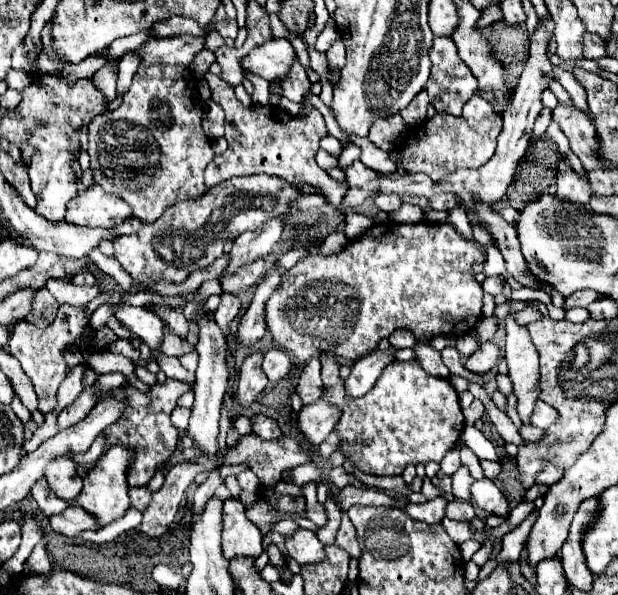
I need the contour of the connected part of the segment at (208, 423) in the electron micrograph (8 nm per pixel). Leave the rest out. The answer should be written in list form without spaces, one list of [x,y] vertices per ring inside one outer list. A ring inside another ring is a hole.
[[[207,309],[193,313],[189,317],[189,321],[199,327],[199,333],[197,333],[199,343],[195,347],[195,351],[199,353],[199,367],[197,367],[197,381],[195,381],[195,387],[193,387],[195,405],[191,409],[187,435],[195,441],[195,445],[201,449],[201,453],[213,455],[215,451],[219,451],[219,441],[217,441],[219,415],[221,415],[221,403],[223,403],[227,383],[229,383],[229,367],[227,367],[227,361],[225,361],[227,359],[227,337],[219,329],[215,319],[211,317],[211,311],[207,311]]]

